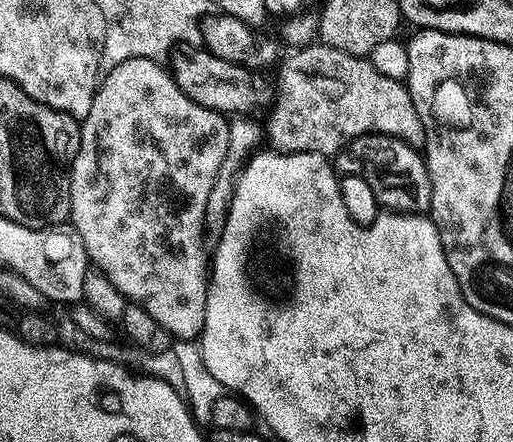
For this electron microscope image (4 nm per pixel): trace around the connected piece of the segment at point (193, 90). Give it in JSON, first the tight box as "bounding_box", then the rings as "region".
{"bounding_box":[171,47,275,118],"region":[[[204,47],[193,48],[189,56],[181,52],[173,60],[171,75],[185,94],[191,97],[199,106],[220,112],[229,118],[249,118],[260,108],[268,109],[275,100],[275,88],[264,80],[260,71],[244,68],[235,62],[227,62]]]}

